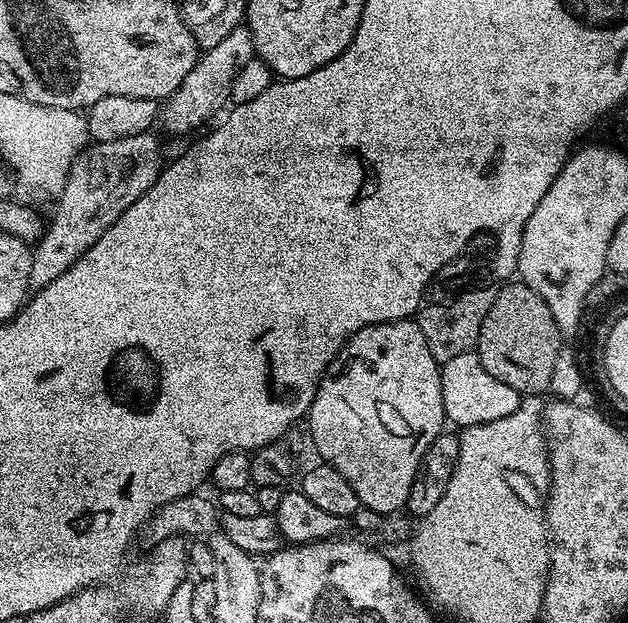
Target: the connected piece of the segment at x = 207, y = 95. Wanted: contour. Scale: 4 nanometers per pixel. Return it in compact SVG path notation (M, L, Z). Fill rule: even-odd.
M246 26L235 28L222 42L217 42L217 46L206 49L193 66L193 70L189 70L185 82L181 82L177 91L168 96L162 105L161 124L169 131L183 136L190 128L201 127L210 116L218 117L228 107L237 70L241 70L241 66L245 66L245 62L249 62L254 56L253 38Z

